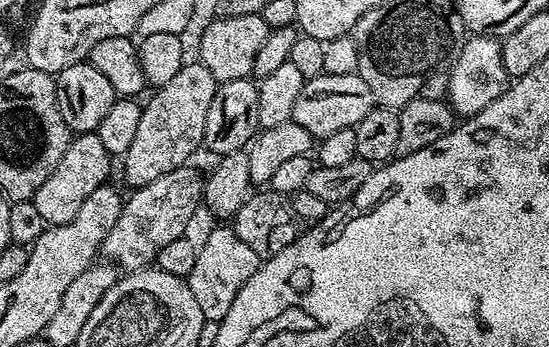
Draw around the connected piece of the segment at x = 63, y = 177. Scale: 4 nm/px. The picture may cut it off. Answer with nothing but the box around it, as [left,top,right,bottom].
[30,132,113,226]

